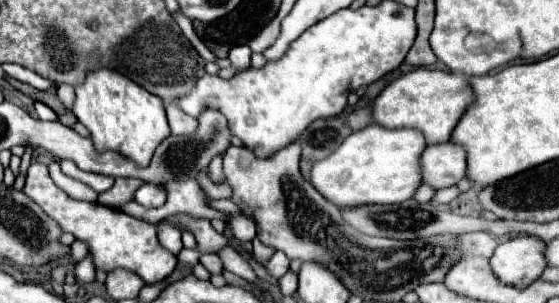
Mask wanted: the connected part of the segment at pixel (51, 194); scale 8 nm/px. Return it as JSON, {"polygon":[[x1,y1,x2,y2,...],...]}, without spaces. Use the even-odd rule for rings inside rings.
{"polygon":[[31,162,27,170,27,180,23,186,23,192,33,198,49,218,59,222,59,228,63,232,71,232,77,240,85,242,89,246,89,254,93,258,93,264,97,270,111,272,115,268,127,268,135,274,139,274,147,284,165,280,177,266,177,256,167,252,159,240,157,240,157,228,145,220,133,218,121,210,101,206,95,202,83,202,73,200,67,196,49,176,49,170,41,162]]}

